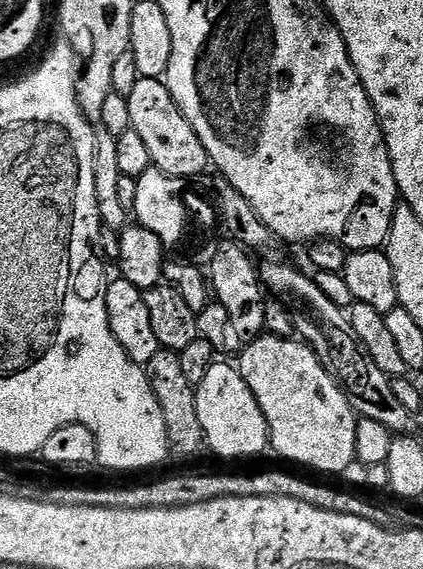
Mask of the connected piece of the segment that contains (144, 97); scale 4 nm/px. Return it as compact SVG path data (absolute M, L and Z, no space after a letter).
M139 78L126 103L130 113L130 128L139 133L144 140L153 169L162 170L168 176L179 180L194 178L197 174L205 172L208 159L204 144L200 144L200 136L196 136L184 112L180 112L165 81L157 78Z

